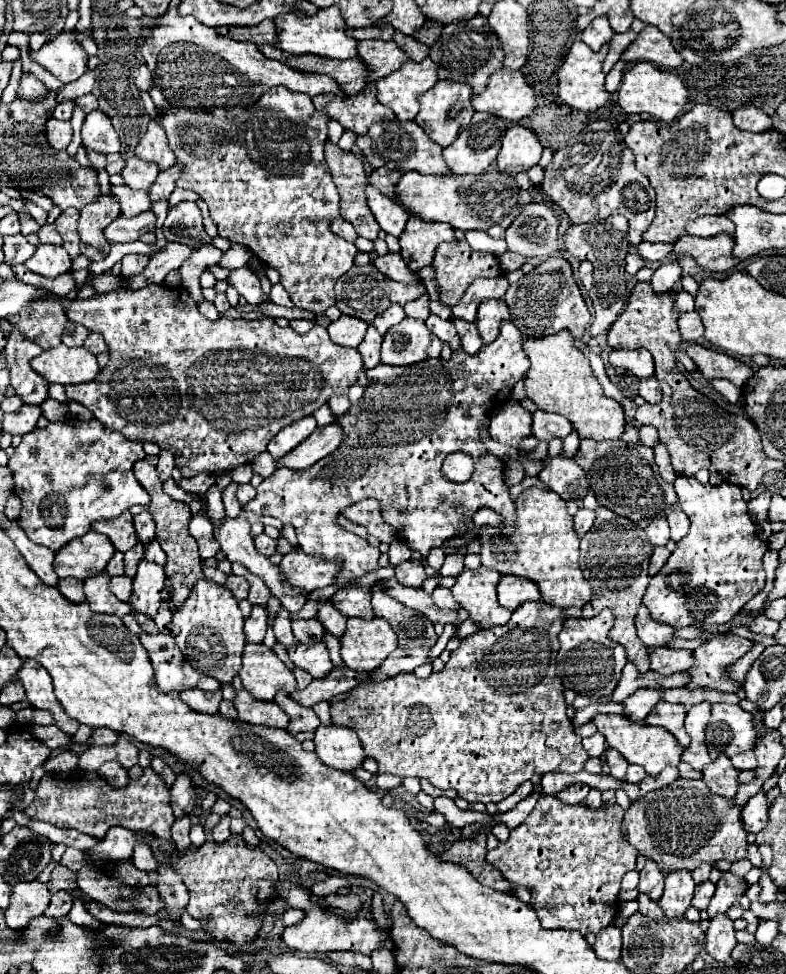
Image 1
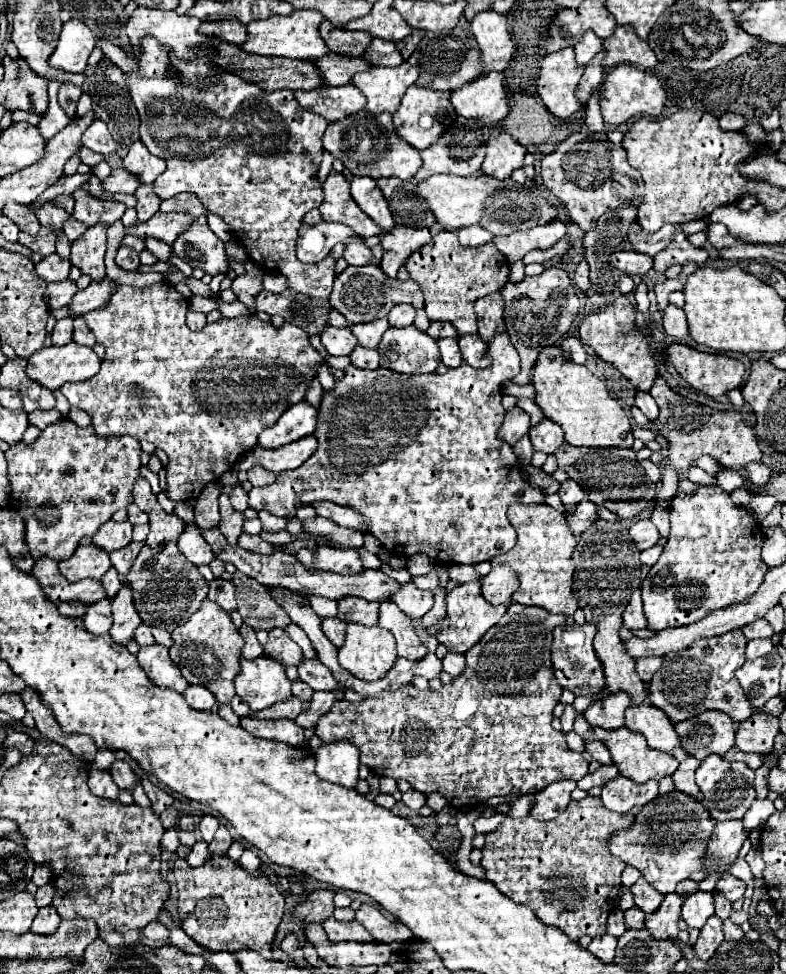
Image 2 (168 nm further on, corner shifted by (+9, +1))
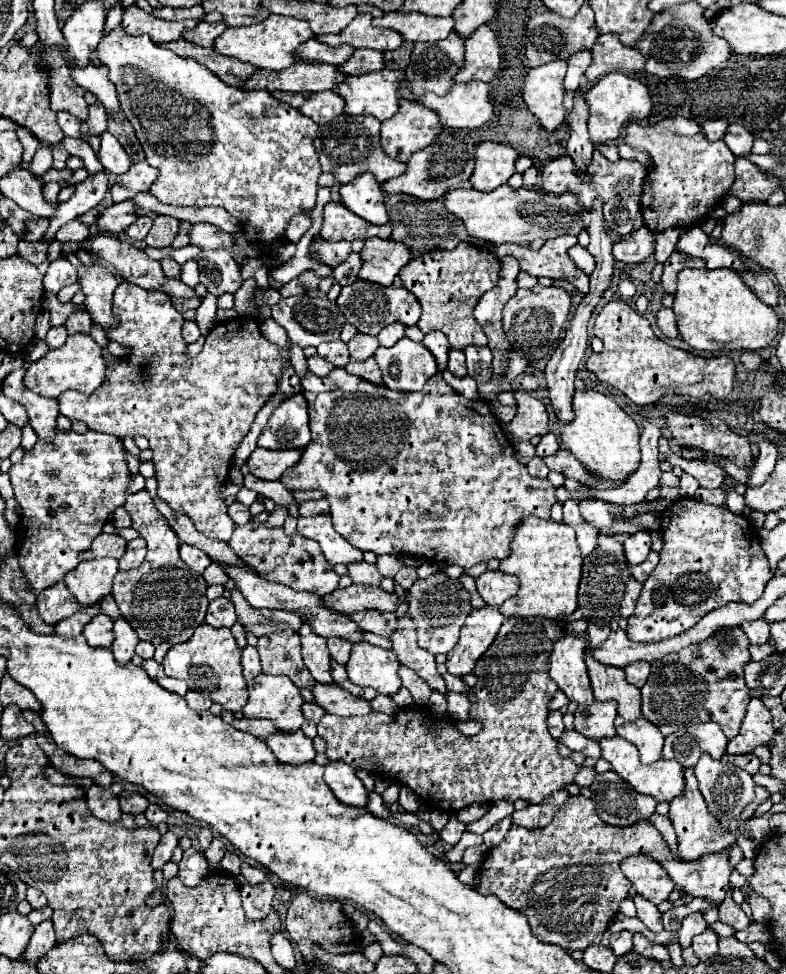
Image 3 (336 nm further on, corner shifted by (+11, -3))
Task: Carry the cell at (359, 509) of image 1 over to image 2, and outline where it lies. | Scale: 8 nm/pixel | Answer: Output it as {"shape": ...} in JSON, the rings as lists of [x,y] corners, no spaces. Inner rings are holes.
{"shape":[[[317,502],[315,508],[317,508],[319,516],[323,516],[327,520],[333,520],[335,524],[365,532],[365,518],[355,508],[339,506],[339,504],[333,504],[333,502]]]}

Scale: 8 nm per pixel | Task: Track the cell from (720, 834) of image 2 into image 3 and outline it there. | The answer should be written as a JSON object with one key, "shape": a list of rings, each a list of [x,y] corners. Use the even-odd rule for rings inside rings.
{"shape":[[[581,794],[569,796],[545,828],[527,830],[513,824],[503,842],[491,848],[483,860],[477,890],[495,894],[505,906],[525,914],[531,932],[541,942],[555,944],[565,952],[585,950],[601,942],[603,932],[619,912],[621,900],[629,896],[629,880],[619,864],[633,854],[649,854],[659,860],[675,886],[685,894],[705,898],[713,906],[723,902],[731,874],[727,852],[707,854],[693,864],[683,864],[649,820],[627,828],[607,826],[597,816],[595,802]]]}

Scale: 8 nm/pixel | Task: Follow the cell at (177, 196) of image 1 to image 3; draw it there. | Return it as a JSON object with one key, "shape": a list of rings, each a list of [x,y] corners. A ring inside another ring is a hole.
{"shape":[[[157,216],[145,242],[147,246],[151,248],[167,248],[173,244],[175,236],[177,236],[177,226],[179,226],[179,220],[173,218],[173,216]]]}

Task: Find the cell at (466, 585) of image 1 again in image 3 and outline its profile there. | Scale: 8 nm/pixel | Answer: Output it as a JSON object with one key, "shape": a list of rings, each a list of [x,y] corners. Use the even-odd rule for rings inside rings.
{"shape":[[[495,606],[473,610],[461,628],[459,642],[447,654],[447,672],[455,676],[473,674],[477,660],[491,646],[503,622],[505,616]]]}

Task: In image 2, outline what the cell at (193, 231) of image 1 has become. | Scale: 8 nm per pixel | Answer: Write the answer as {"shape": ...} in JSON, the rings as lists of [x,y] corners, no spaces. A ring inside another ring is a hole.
{"shape":[[[207,216],[195,218],[193,224],[177,236],[171,248],[175,256],[185,260],[191,268],[201,268],[211,276],[229,270],[223,242],[209,230]]]}

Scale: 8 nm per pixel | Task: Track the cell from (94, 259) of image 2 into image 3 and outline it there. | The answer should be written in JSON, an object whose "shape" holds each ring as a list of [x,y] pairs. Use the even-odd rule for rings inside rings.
{"shape":[[[83,264],[79,268],[79,284],[83,286],[83,292],[87,296],[83,304],[93,324],[101,326],[103,330],[111,328],[111,324],[115,324],[115,316],[111,316],[111,308],[113,308],[115,288],[119,286],[117,276],[101,264],[91,264],[91,266]]]}

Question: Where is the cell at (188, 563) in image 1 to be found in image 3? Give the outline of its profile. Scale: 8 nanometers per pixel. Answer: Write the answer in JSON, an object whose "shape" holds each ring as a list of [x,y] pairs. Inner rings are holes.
{"shape":[[[147,490],[127,496],[125,504],[127,514],[133,520],[133,528],[147,542],[145,562],[135,570],[119,570],[113,580],[113,598],[121,610],[121,616],[135,628],[141,640],[147,640],[155,646],[161,642],[181,644],[189,640],[199,624],[203,624],[207,614],[207,584],[201,574],[191,572],[187,564],[179,558],[179,538],[165,524],[159,510],[153,506]]]}

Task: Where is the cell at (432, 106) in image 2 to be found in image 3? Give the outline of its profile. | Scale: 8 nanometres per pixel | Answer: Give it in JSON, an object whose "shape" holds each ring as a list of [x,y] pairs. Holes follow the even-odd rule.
{"shape":[[[401,100],[399,112],[381,122],[381,146],[393,160],[407,162],[413,152],[427,148],[439,132],[441,124],[435,112],[417,102]]]}

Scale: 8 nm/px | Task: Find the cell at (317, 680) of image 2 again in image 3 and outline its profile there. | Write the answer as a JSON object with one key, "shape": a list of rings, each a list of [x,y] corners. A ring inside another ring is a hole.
{"shape":[[[315,684],[311,690],[315,694],[315,702],[329,714],[347,718],[347,716],[367,716],[373,712],[367,700],[349,694],[345,688],[339,688],[337,684],[329,686]]]}

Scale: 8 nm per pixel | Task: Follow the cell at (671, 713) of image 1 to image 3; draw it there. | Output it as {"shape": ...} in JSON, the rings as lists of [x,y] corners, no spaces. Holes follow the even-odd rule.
{"shape":[[[621,716],[615,718],[617,736],[633,742],[639,750],[639,760],[643,764],[653,764],[661,758],[663,750],[663,734],[649,720],[639,718],[635,722],[625,722]]]}

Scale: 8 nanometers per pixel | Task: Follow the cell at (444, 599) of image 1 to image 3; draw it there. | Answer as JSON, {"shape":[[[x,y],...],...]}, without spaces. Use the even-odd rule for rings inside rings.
{"shape":[[[351,584],[349,588],[337,588],[335,592],[323,596],[323,604],[327,608],[335,608],[335,612],[343,614],[353,614],[359,610],[375,608],[375,610],[385,610],[385,612],[395,612],[399,604],[397,594],[387,594],[379,586],[359,586]]]}

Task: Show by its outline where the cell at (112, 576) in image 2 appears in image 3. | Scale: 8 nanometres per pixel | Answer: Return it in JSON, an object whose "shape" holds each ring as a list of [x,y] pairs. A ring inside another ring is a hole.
{"shape":[[[107,596],[107,598],[101,602],[101,612],[103,612],[103,614],[107,614],[111,620],[117,620],[117,618],[121,616],[119,606],[115,604],[115,600],[113,600],[111,596]]]}

